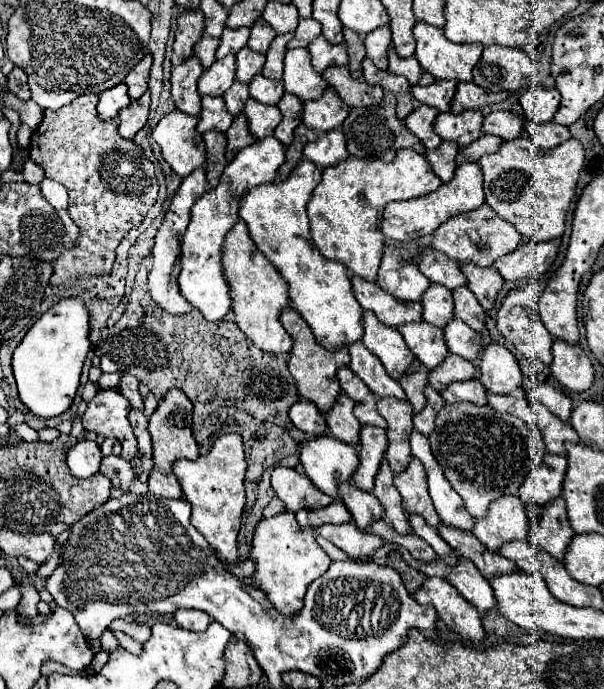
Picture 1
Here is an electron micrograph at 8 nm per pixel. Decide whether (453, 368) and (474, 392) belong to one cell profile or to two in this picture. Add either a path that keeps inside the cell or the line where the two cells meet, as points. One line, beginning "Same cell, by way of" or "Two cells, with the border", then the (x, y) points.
Two cells, with the border (441, 393), (443, 393), (446, 389), (448, 389), (450, 385), (453, 385), (455, 382), (469, 381), (478, 378)

